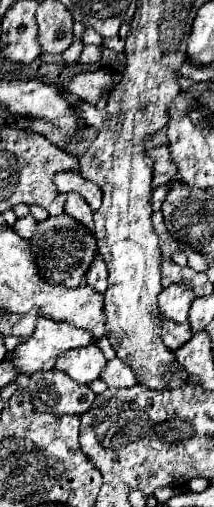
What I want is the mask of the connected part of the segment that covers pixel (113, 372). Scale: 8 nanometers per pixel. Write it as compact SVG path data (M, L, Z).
M117 357L107 361L105 369L101 371L101 379L109 387L133 387L133 385L137 385L137 379L135 379L133 371Z

